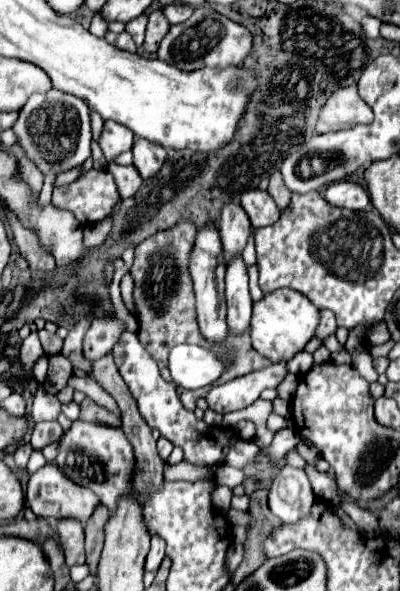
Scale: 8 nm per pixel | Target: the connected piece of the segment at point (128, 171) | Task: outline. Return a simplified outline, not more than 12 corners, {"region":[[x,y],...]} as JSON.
{"region":[[109,164],[123,200],[143,184],[133,164]]}

